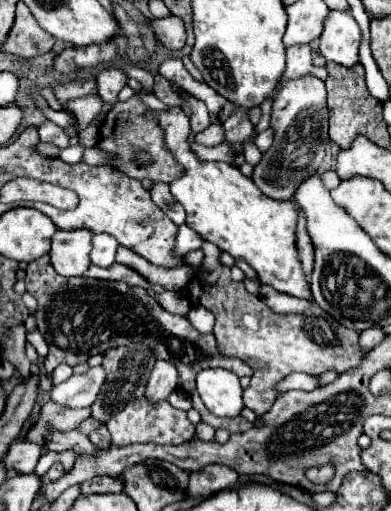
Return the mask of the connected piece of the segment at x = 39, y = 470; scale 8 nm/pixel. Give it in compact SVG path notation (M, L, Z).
M47 451L47 453L39 459L39 463L37 463L37 467L35 467L35 473L37 473L37 475L45 475L45 471L47 471L53 463L59 463L59 453Z

